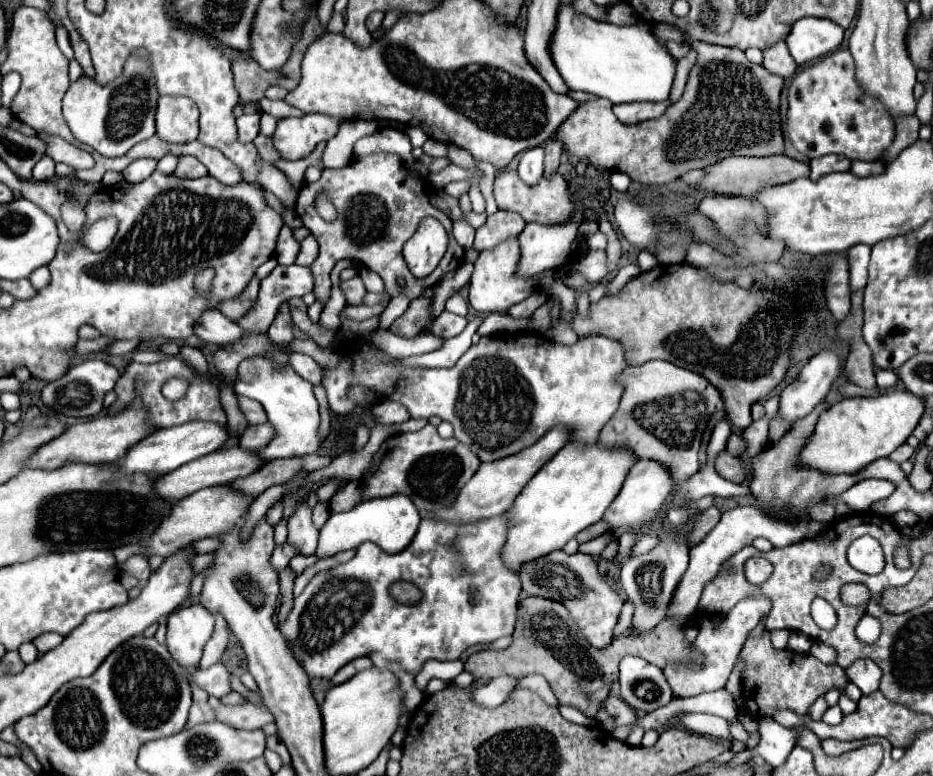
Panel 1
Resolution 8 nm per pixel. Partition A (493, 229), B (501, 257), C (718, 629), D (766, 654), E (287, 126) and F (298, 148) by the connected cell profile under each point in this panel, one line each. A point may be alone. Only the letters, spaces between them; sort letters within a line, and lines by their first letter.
A
B
C
D
E F

